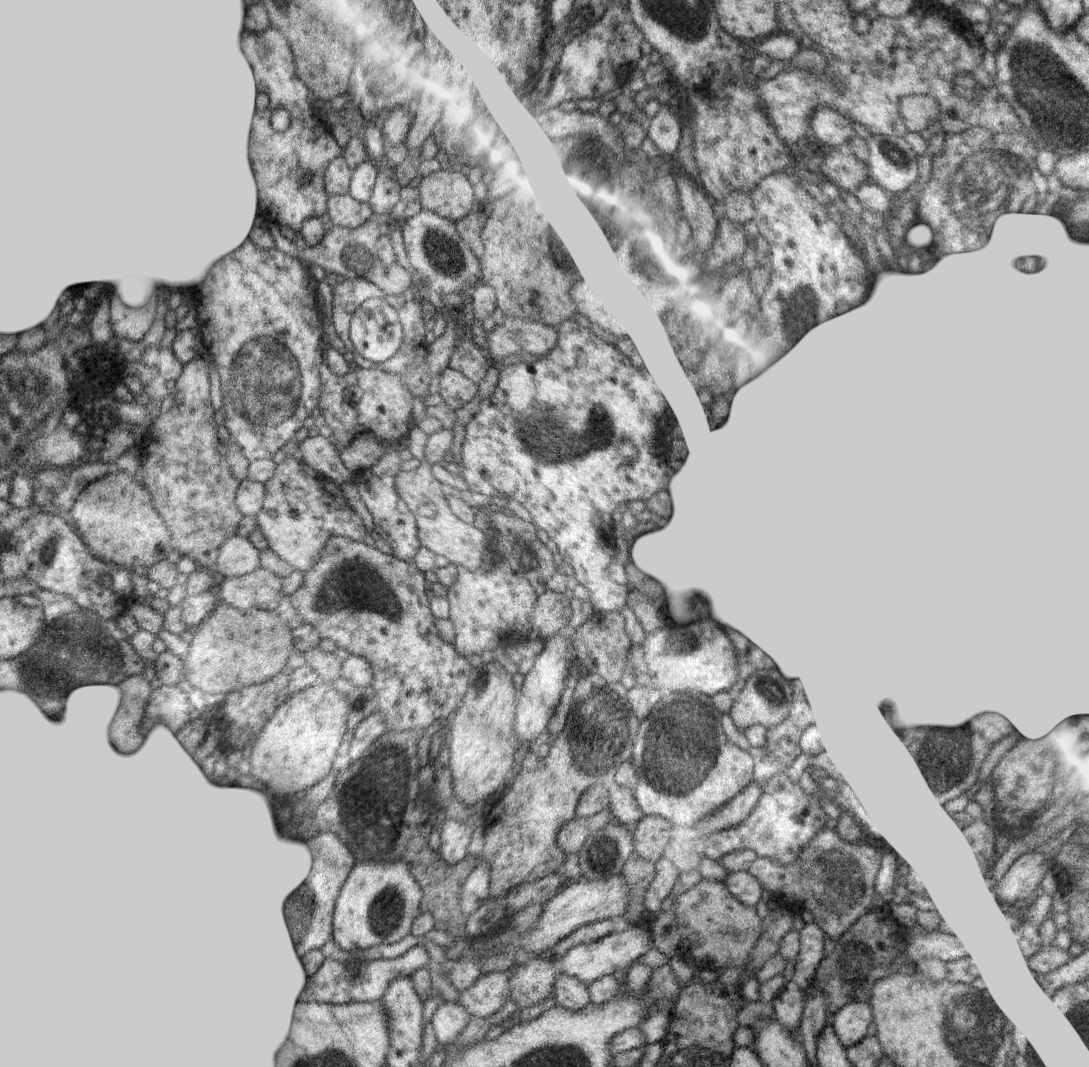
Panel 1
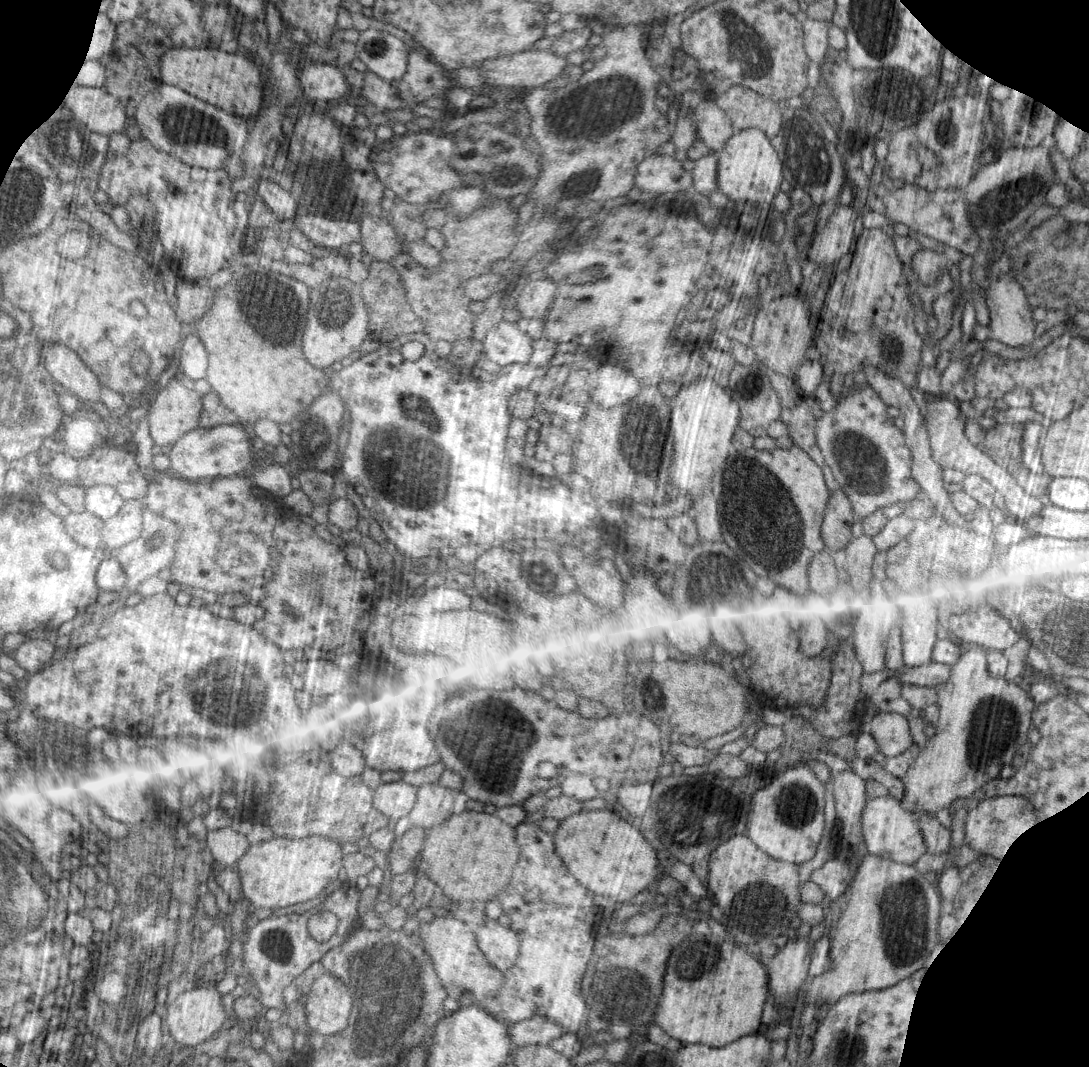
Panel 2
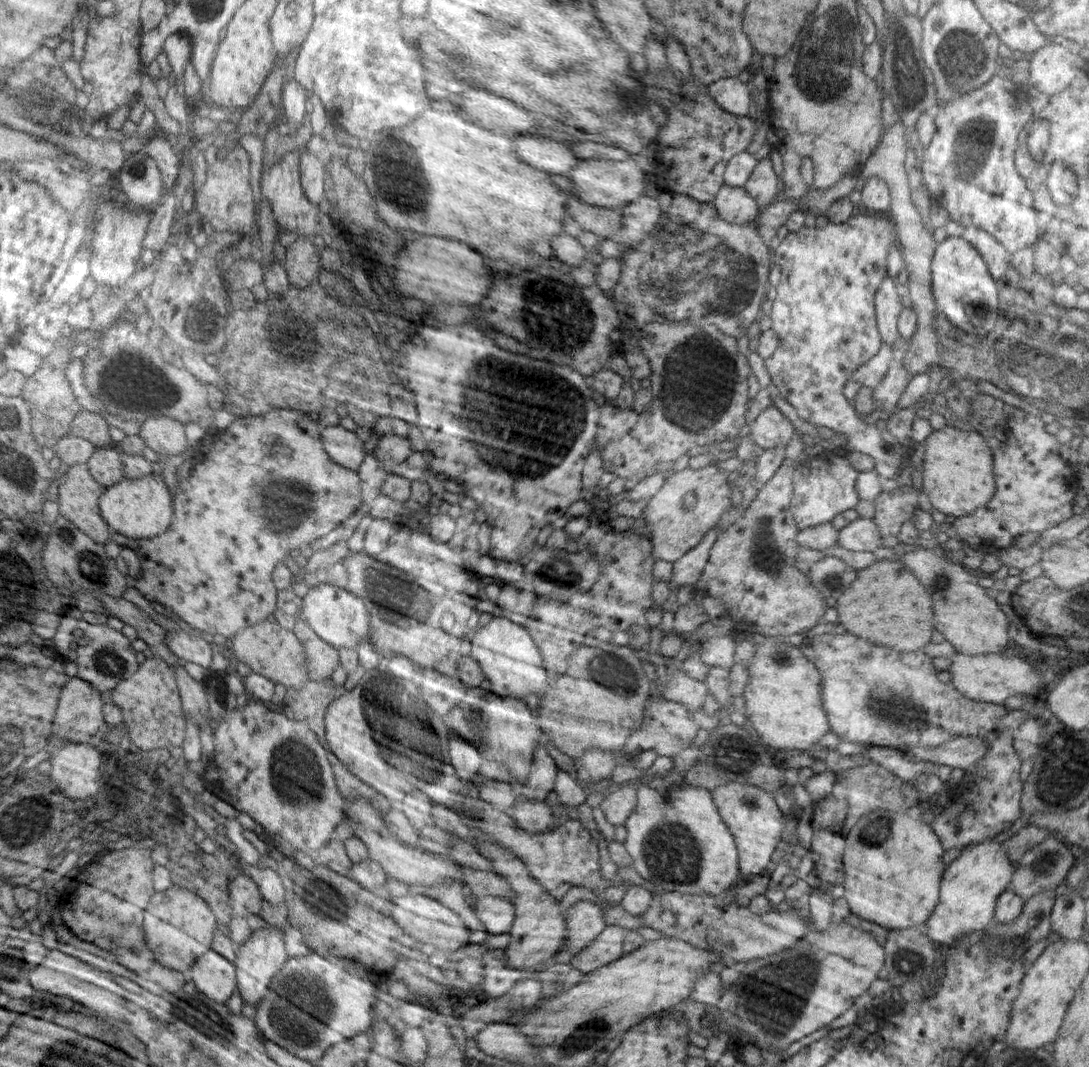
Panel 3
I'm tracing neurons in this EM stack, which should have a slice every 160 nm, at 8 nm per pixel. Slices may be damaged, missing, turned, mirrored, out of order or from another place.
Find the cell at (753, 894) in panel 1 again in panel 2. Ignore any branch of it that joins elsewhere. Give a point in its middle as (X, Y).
(897, 529)

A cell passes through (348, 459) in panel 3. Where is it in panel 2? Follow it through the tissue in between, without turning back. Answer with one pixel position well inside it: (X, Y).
(535, 302)

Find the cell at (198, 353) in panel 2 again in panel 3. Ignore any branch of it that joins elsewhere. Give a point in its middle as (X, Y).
(544, 154)

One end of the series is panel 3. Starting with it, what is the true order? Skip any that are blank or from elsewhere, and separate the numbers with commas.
3, 2, 1

